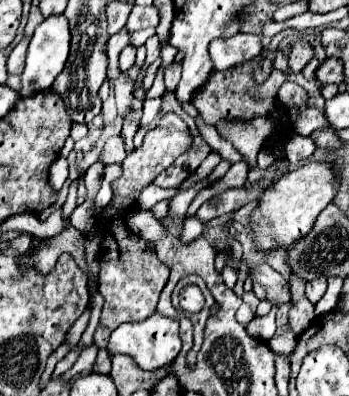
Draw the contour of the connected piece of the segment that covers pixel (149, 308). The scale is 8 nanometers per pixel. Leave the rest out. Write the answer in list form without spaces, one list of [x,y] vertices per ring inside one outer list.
[[[129,209],[115,211],[115,215],[97,217],[97,233],[101,237],[101,255],[99,255],[99,293],[105,299],[101,325],[117,329],[127,321],[141,321],[155,313],[161,289],[167,285],[171,269],[157,259],[151,251],[151,243],[135,235],[125,221],[129,219]]]

